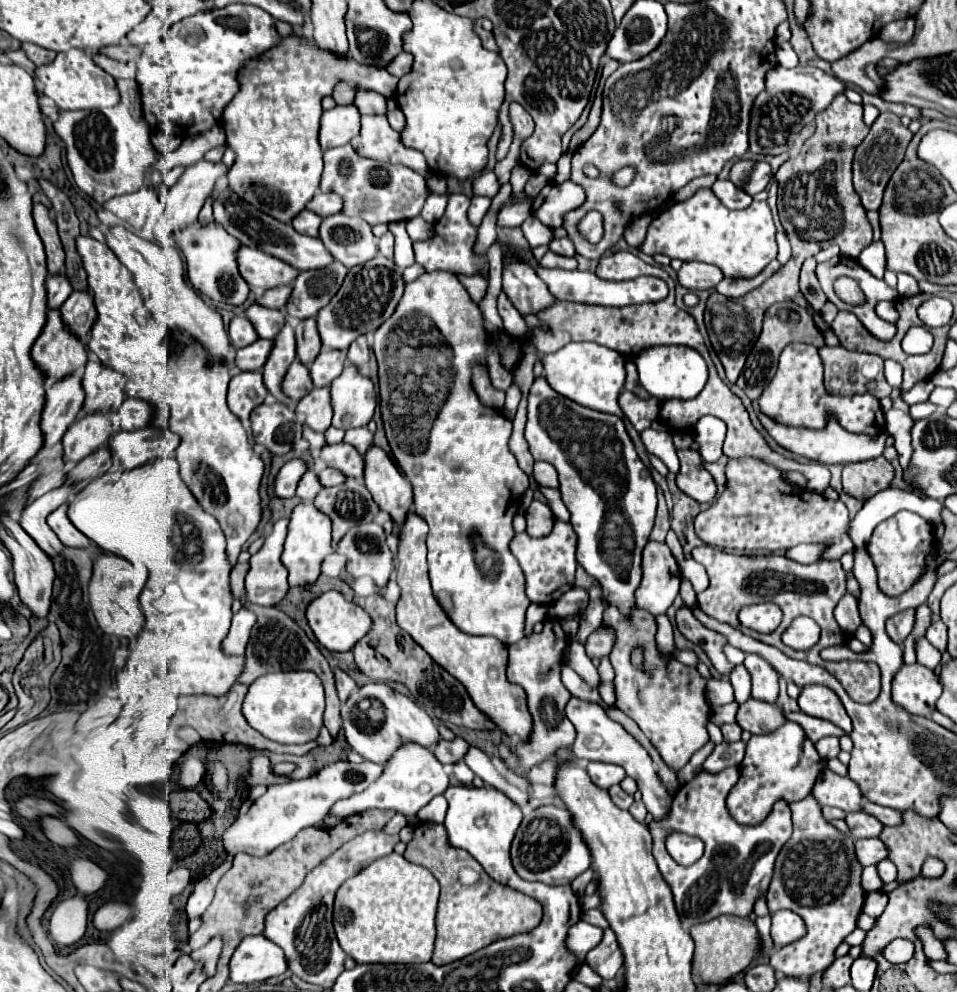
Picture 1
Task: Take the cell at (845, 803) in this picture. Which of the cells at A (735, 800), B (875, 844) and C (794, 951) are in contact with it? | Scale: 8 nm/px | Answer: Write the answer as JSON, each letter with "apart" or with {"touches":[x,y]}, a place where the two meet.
{"A":{"touches":[817,780]},"B":"apart","C":{"touches":[816,799]}}

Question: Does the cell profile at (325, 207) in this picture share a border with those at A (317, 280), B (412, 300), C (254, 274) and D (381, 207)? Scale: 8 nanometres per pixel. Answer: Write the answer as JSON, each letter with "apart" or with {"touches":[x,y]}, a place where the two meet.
{"A":"apart","B":"apart","C":"apart","D":{"touches":[339,195]}}

